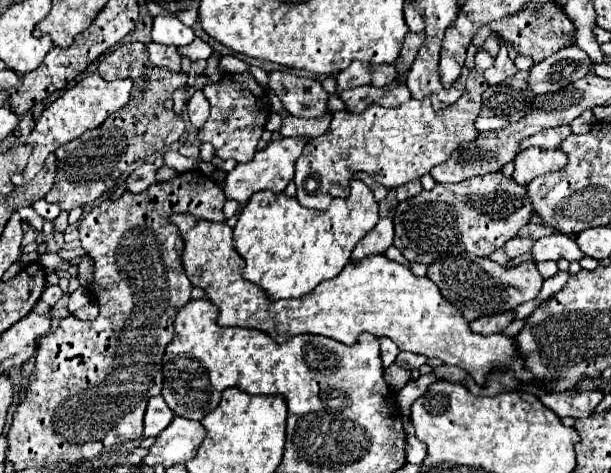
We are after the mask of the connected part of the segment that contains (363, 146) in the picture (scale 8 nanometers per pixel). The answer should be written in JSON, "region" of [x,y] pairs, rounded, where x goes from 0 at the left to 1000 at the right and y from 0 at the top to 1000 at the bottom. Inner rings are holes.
{"region":[[[786,104],[779,116],[779,142],[766,159],[763,197],[746,218],[720,235],[710,235],[697,205],[691,214],[671,209],[651,230],[606,222],[589,243],[570,235],[547,239],[537,277],[517,294],[507,294],[484,340],[481,387],[488,400],[488,429],[504,442],[530,446],[547,416],[566,416],[566,395],[586,362],[602,366],[635,400],[648,400],[733,340],[746,315],[782,290],[776,260],[789,230],[789,197],[799,184],[789,154],[802,137],[805,121]]]}

